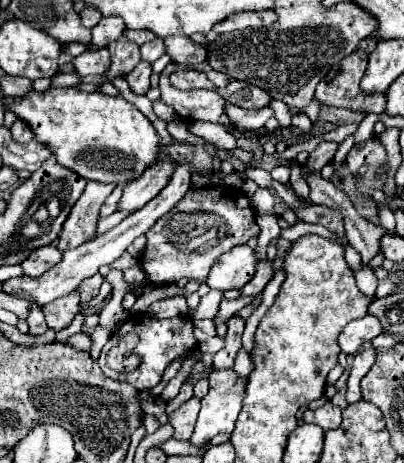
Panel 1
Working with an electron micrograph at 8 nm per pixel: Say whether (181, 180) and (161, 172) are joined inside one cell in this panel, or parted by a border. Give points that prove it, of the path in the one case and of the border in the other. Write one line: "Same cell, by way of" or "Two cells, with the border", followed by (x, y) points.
Two cells, with the border (132, 212), (140, 210), (145, 204), (148, 204), (153, 198), (157, 197), (157, 194), (171, 180), (176, 163)

